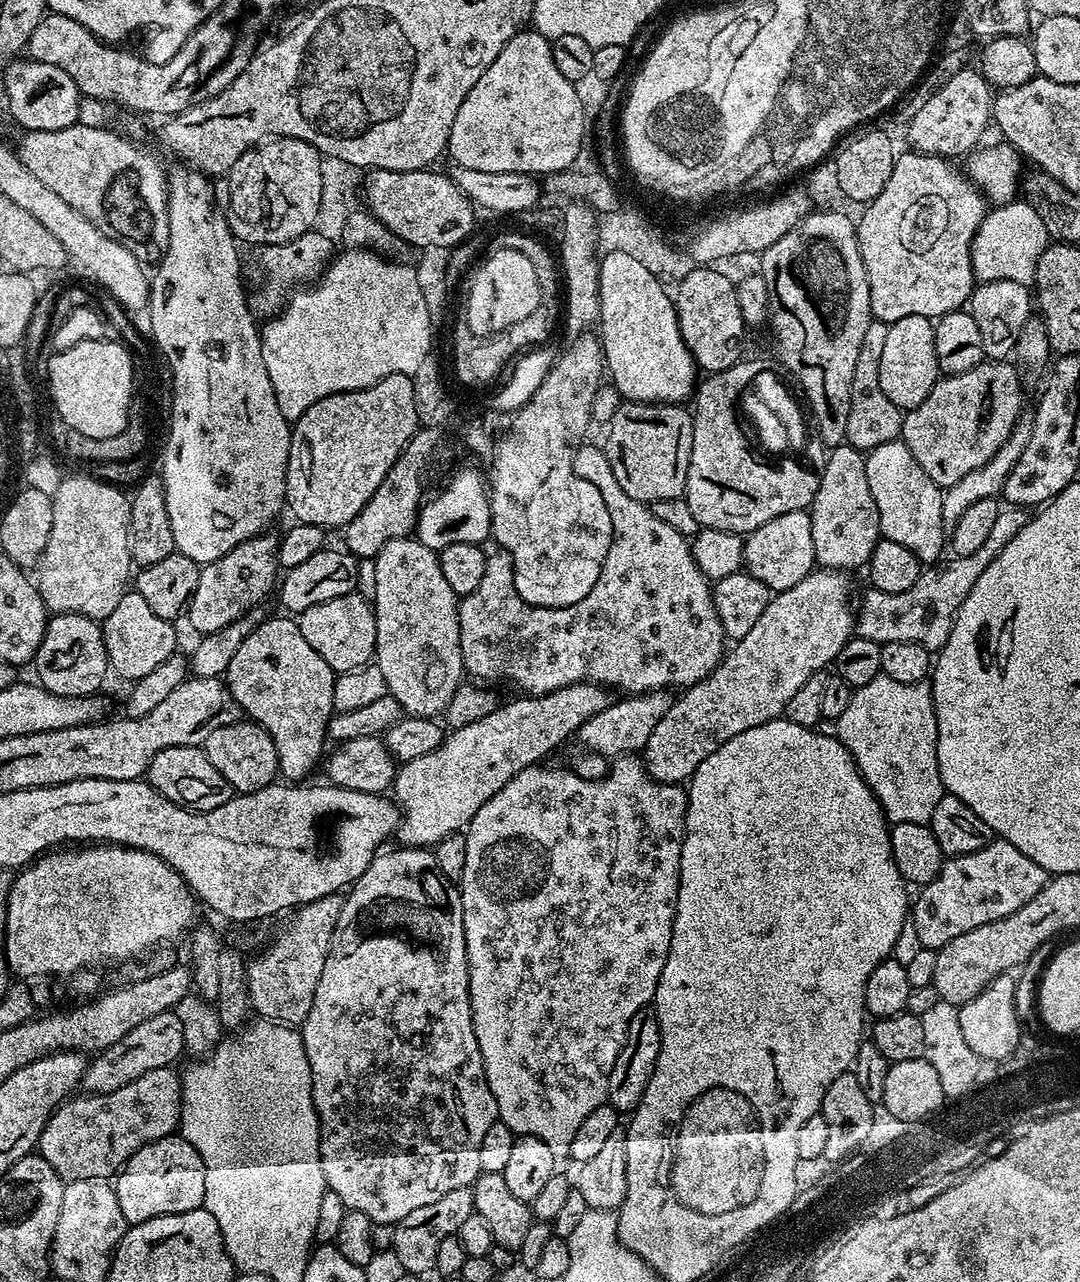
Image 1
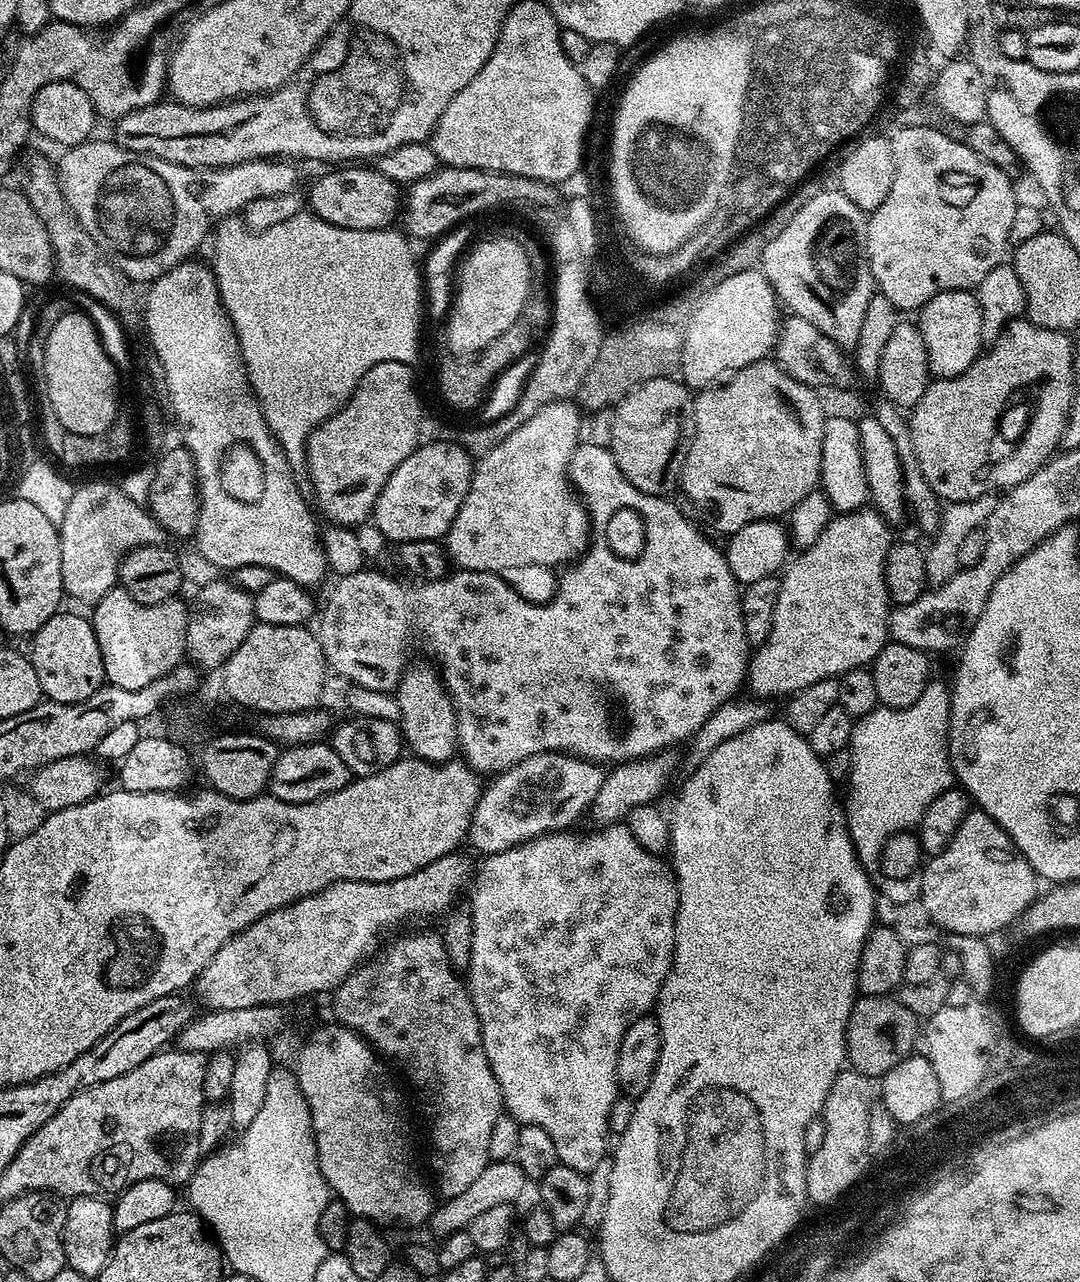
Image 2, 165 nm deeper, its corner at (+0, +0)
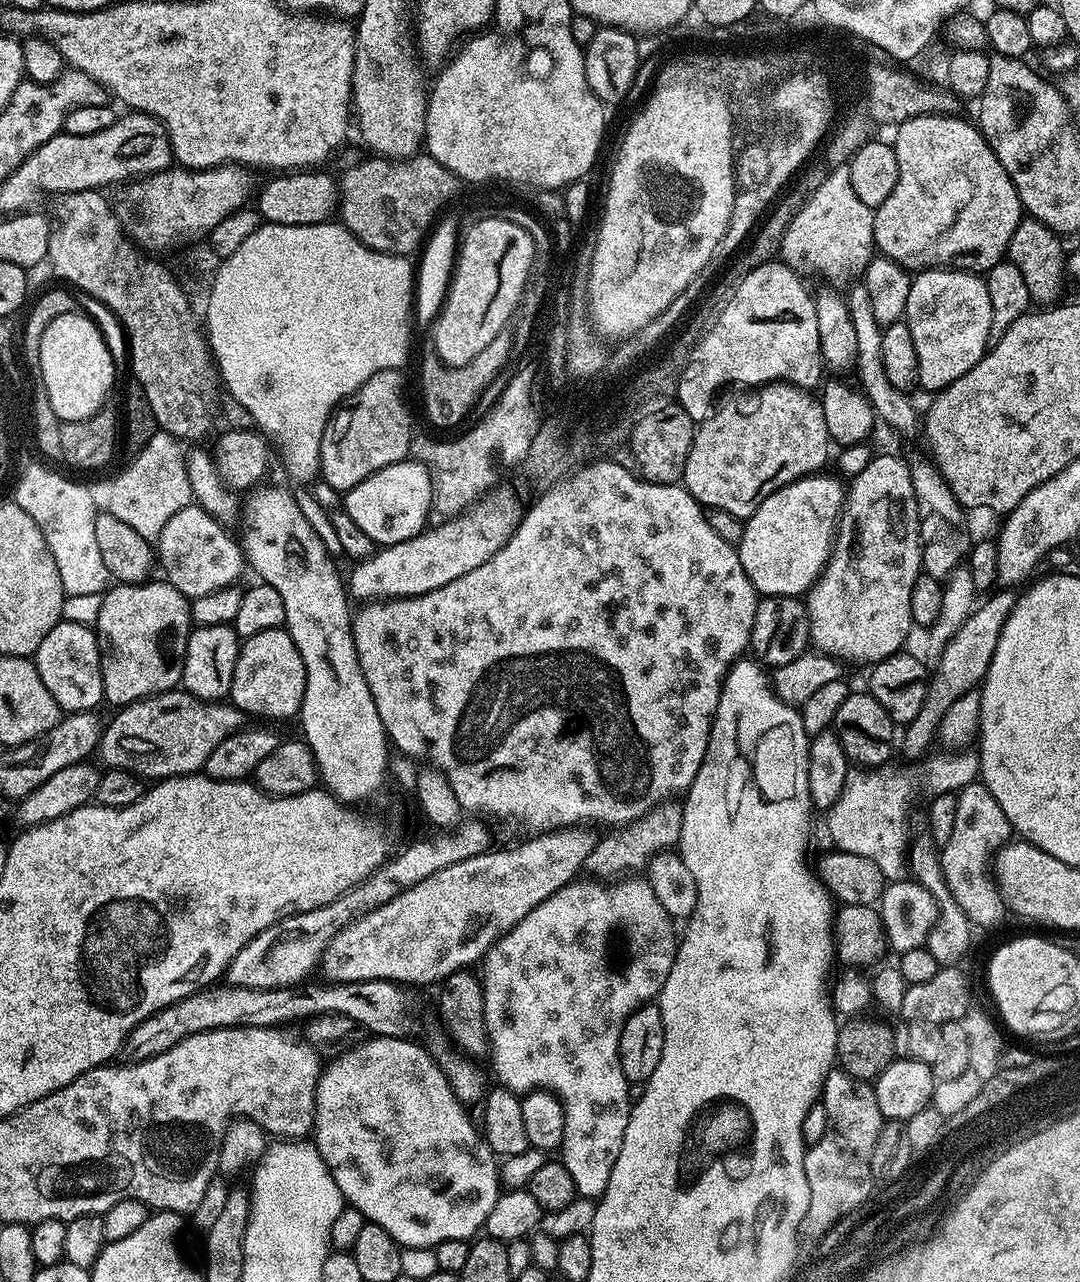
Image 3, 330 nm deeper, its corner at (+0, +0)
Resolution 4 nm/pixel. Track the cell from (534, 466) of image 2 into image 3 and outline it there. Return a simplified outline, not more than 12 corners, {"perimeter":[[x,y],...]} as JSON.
{"perimeter":[[493,490],[353,563],[360,602],[421,596],[478,570],[522,519]]}

